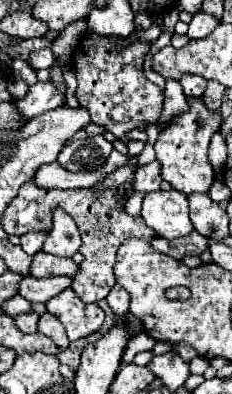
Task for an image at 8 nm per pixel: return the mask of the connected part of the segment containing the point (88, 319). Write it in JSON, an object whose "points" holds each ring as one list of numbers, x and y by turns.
{"points":[[66,288,58,296,50,298,46,302,46,308,64,324,72,342,98,332,104,322,102,308,98,304,82,302,72,288]]}

